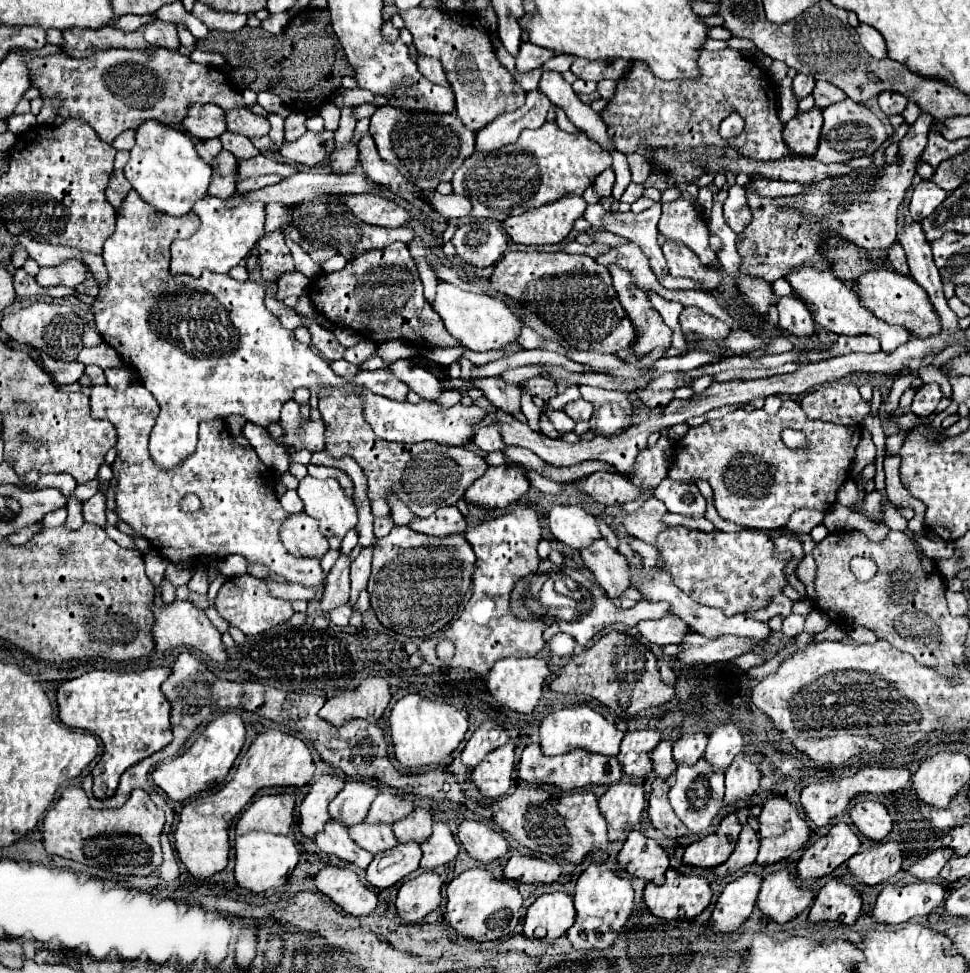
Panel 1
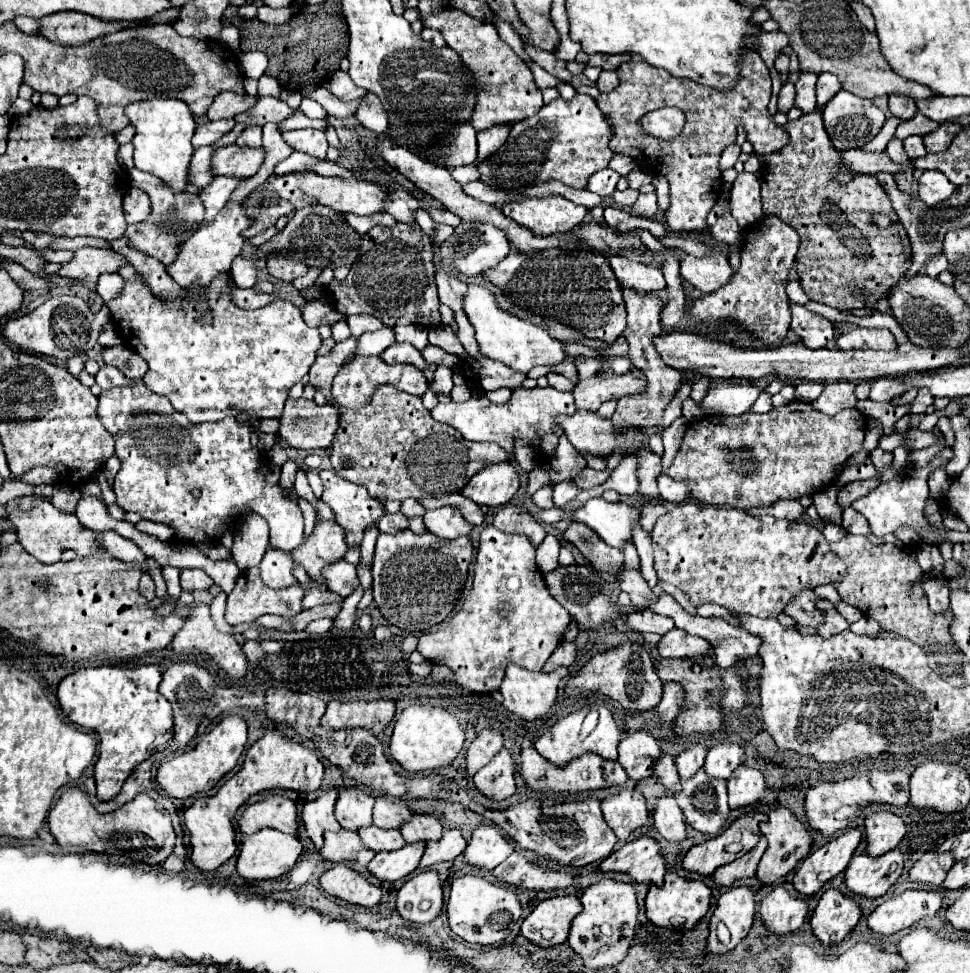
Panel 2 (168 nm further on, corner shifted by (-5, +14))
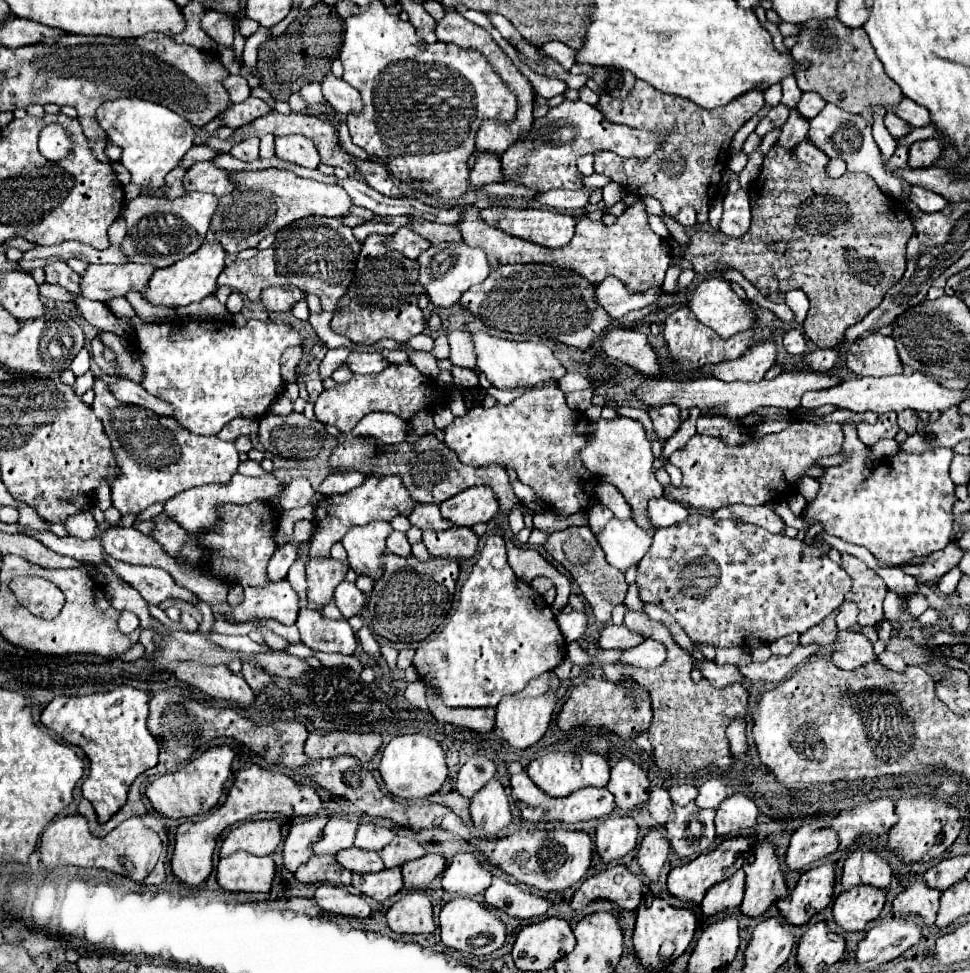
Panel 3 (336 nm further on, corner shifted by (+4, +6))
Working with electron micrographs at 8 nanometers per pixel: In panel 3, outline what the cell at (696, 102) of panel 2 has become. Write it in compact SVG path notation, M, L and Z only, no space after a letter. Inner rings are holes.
M635 80L635 90L647 90L643 94L633 94L625 98L613 98L603 94L597 108L607 120L633 120L633 116L647 116L655 118L655 128L669 130L667 142L663 142L661 150L657 150L649 158L621 158L615 156L615 152L595 152L595 172L609 176L613 182L621 184L631 194L639 196L653 196L661 202L663 212L671 218L675 218L681 208L693 206L697 212L697 222L707 222L707 210L709 210L709 190L711 200L717 194L717 188L721 184L721 170L727 166L729 158L729 146L733 134L753 116L757 114L765 100L763 92L751 90L743 96L737 96L731 100L731 104L723 108L705 110L697 104L691 104L691 100L675 94L663 94L655 90L651 84L643 80ZM643 100L655 100L655 116L649 114Z

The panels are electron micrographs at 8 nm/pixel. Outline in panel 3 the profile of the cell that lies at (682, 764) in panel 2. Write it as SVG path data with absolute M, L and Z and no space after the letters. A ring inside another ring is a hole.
M677 784L669 788L669 796L675 804L689 804L697 796L697 788L693 784Z

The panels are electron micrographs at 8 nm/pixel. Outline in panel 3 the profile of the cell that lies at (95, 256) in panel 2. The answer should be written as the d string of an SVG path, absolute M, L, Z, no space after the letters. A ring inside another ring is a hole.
M89 264L81 276L79 290L89 300L105 302L113 296L125 296L129 290L141 292L155 268L149 264Z

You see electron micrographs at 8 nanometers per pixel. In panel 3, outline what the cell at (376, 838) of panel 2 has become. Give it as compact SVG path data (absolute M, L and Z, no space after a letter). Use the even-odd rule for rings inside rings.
M355 846L339 852L339 854L337 854L337 860L339 860L339 864L343 864L347 870L359 872L359 874L383 870L383 860L381 860L379 852L363 852L363 848L355 848Z

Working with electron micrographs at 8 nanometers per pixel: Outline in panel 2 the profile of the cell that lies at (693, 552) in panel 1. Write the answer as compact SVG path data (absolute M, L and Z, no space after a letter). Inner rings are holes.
M698 502L670 506L668 514L656 522L652 546L658 580L678 586L694 608L710 602L728 608L734 614L758 618L776 618L798 592L814 590L820 584L834 584L848 572L846 564L830 550L830 542L816 524L788 522L774 516L748 516L744 510L712 508Z

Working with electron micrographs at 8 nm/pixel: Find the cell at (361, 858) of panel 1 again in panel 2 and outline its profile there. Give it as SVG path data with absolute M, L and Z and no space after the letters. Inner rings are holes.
M324 832L322 858L328 862L354 862L366 866L376 852L368 852L356 832Z

